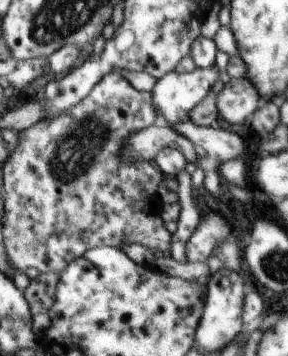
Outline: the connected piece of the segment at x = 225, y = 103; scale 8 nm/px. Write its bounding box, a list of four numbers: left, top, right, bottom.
[218,78,260,124]

